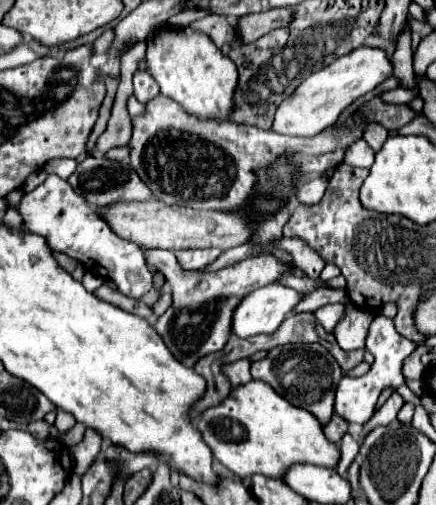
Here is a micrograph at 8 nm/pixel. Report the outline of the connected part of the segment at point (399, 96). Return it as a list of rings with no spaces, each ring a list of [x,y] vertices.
[[[398,87],[398,89],[392,89],[392,91],[386,91],[384,93],[384,97],[382,99],[386,99],[386,103],[410,103],[414,97],[418,97],[418,91],[416,89],[402,89],[402,87]]]

